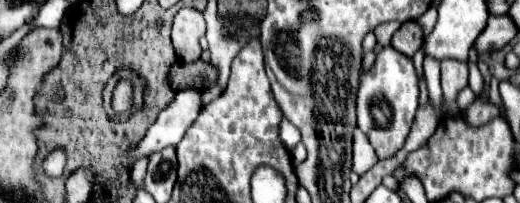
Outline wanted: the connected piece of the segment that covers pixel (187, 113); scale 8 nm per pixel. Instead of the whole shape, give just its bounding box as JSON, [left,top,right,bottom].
[130,90,202,164]

